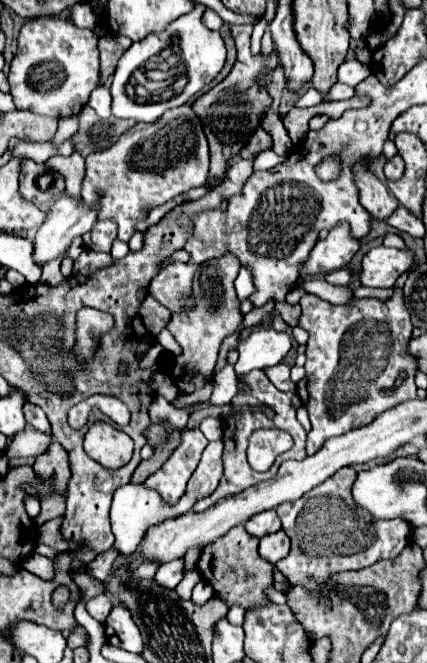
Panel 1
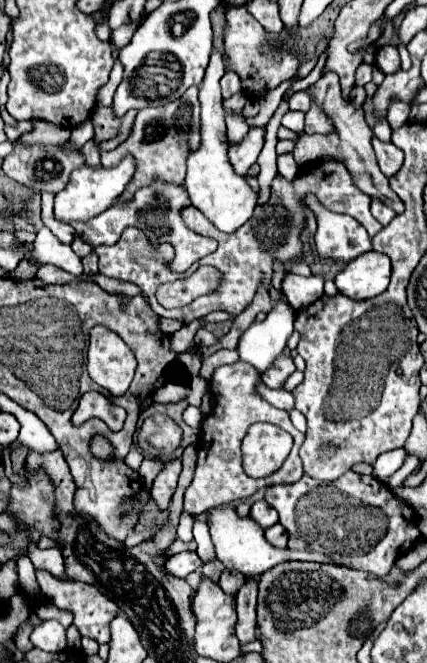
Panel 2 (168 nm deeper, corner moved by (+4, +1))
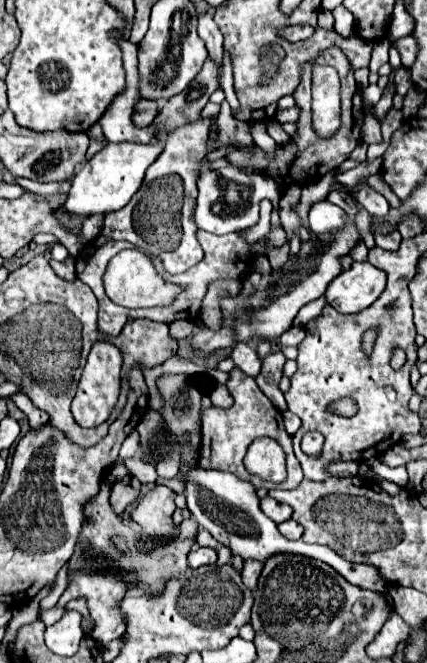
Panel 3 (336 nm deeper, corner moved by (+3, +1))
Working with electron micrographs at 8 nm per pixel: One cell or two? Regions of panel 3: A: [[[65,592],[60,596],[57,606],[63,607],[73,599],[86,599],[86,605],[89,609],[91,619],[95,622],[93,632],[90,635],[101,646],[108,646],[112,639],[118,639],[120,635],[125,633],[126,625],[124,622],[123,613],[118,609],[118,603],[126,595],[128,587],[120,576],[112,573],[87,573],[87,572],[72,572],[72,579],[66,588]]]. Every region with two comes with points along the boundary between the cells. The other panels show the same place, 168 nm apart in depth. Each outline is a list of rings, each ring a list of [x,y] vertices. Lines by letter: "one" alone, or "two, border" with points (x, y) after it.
A: one

